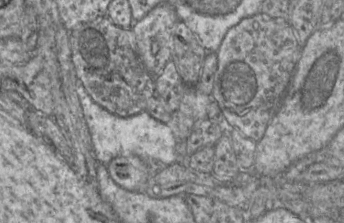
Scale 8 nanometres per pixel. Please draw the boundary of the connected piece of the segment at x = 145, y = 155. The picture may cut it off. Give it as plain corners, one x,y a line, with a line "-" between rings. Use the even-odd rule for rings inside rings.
77,81
76,93
91,135
94,156
99,163
107,165
116,157
130,155
138,156
150,164
160,167
180,162
179,141
175,136
172,124
162,123
146,111
129,117
112,114
94,102
79,81

